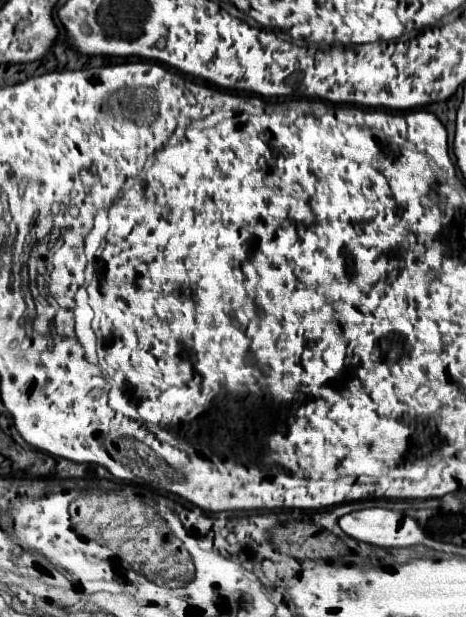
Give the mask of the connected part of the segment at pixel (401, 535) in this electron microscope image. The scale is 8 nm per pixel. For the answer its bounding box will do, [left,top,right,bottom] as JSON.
[340,508,438,550]

